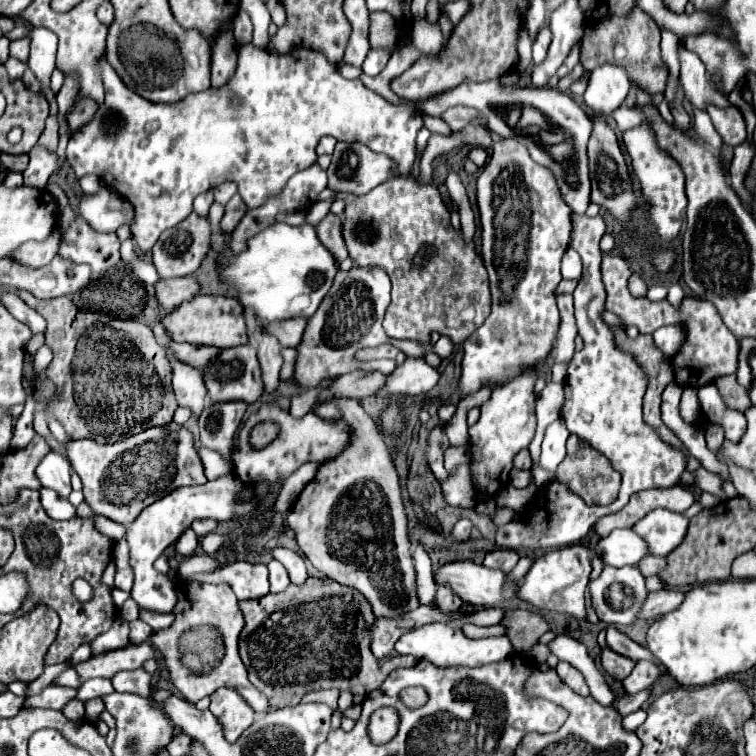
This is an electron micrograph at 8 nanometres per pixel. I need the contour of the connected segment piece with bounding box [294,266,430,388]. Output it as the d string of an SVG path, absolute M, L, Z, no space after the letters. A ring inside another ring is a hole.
M354 266L348 272L338 270L338 276L334 276L334 284L330 292L324 296L322 304L318 306L318 312L314 312L314 316L308 318L306 334L302 336L302 342L296 346L298 364L294 366L294 382L300 388L310 388L304 382L312 382L312 376L322 376L320 380L324 380L354 370L390 374L396 368L396 364L386 364L384 360L376 360L376 362L354 360L356 350L366 346L380 346L386 342L400 348L410 358L424 358L430 352L428 344L420 344L412 340L394 340L386 336L382 328L382 320L388 304L390 304L390 278L386 276L386 272L382 272L382 268Z

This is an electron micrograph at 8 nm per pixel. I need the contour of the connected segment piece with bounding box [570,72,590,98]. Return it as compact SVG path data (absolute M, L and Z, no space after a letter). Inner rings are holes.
M584 72L578 80L572 82L572 86L570 86L570 94L572 94L572 96L578 98L578 96L584 94L584 90L586 90L586 86L588 86L588 80L590 80L588 76L590 76L590 72Z

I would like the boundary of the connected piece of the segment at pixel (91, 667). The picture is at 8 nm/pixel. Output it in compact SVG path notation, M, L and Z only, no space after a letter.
M142 642L142 644L134 644L134 646L130 644L130 646L124 646L118 650L108 650L108 652L96 654L80 664L72 664L72 662L68 662L68 664L76 670L78 680L86 682L90 678L98 678L98 676L112 678L116 672L140 668L144 664L144 660L154 658L154 656L156 656L154 648L148 642Z

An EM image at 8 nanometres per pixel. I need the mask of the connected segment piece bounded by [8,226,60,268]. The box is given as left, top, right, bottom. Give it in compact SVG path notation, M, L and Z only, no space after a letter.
M54 226L54 232L46 238L46 242L26 242L22 248L16 248L8 258L14 260L16 264L22 264L24 268L40 268L46 266L54 254L58 252L58 242L60 242L60 228Z

